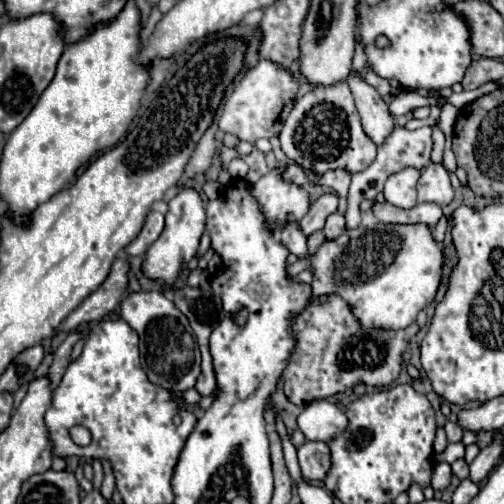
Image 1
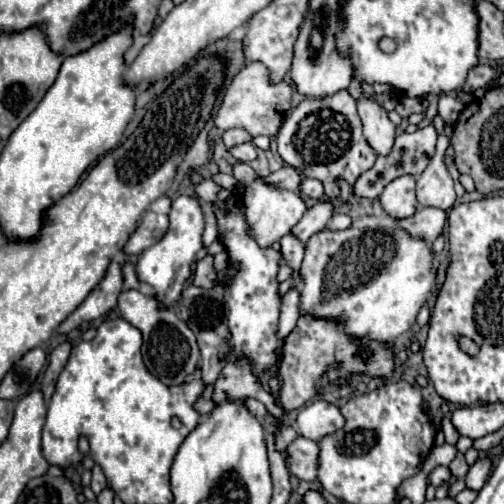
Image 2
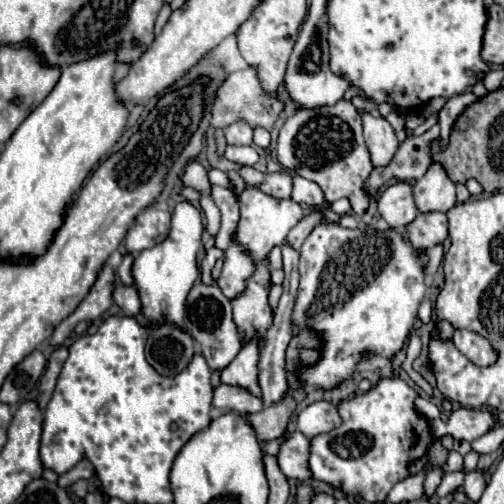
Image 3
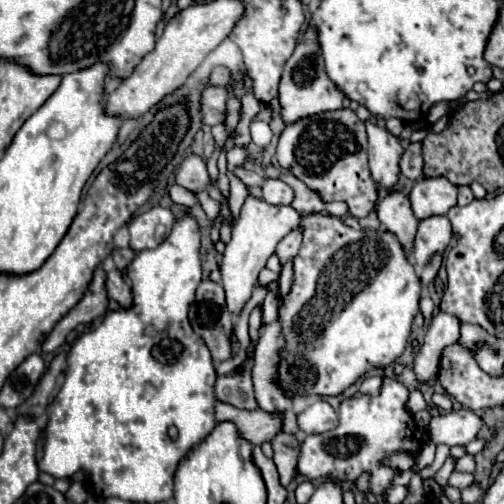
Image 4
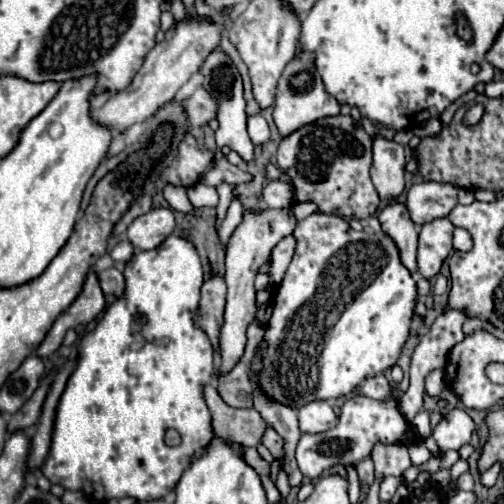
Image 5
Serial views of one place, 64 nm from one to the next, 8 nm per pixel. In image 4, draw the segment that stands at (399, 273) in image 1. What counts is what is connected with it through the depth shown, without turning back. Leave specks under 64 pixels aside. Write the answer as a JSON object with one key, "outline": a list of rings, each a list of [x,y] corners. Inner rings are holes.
{"outline":[[[310,214],[300,222],[302,246],[294,258],[290,292],[280,298],[278,322],[284,346],[280,348],[276,384],[292,396],[338,396],[364,374],[390,366],[406,348],[412,320],[418,312],[420,280],[404,248],[390,232],[352,230],[330,214]]]}

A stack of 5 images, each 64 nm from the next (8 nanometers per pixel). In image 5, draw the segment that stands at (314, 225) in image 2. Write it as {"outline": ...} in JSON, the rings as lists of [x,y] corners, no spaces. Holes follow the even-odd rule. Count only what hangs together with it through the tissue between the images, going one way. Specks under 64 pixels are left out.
{"outline":[[[286,236],[284,240],[280,240],[276,244],[276,248],[272,250],[272,256],[270,256],[270,270],[268,270],[270,284],[280,284],[292,256],[294,256],[294,248],[296,248],[294,236]]]}

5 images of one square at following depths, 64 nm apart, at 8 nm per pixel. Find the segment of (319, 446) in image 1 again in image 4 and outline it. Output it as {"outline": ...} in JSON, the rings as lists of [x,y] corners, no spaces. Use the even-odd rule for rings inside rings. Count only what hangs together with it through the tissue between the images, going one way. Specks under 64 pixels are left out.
{"outline":[[[278,432],[272,440],[272,450],[274,450],[274,464],[278,468],[280,474],[280,484],[286,488],[290,484],[290,480],[296,476],[294,468],[296,468],[296,460],[298,460],[298,444],[300,440],[296,436]]]}

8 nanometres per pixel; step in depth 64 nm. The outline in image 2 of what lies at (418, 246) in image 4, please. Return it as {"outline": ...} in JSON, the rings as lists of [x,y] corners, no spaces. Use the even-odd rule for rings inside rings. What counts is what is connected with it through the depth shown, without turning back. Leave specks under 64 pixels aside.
{"outline":[[[418,208],[416,214],[408,220],[396,220],[414,240],[424,240],[432,244],[446,226],[446,212],[440,208]]]}

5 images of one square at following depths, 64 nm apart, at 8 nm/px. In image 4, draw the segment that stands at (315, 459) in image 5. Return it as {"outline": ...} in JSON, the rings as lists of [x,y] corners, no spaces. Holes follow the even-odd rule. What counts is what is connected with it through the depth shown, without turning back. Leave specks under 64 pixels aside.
{"outline":[[[384,378],[380,396],[352,396],[340,404],[338,410],[338,426],[324,434],[306,436],[298,450],[298,470],[302,476],[314,478],[334,478],[334,480],[350,480],[354,482],[362,472],[372,474],[372,494],[382,494],[390,480],[396,476],[392,468],[382,464],[382,458],[394,452],[416,452],[428,440],[428,432],[416,428],[414,418],[406,412],[408,390],[394,382],[392,378]]]}

